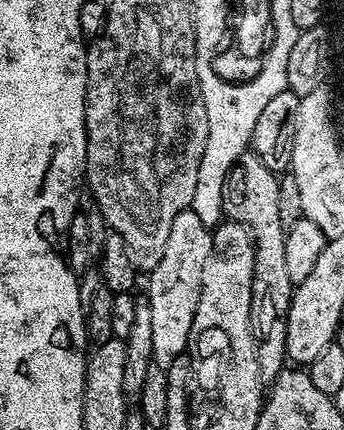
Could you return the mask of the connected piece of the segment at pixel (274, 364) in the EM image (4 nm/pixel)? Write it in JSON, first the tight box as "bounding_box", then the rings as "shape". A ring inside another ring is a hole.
{"bounding_box":[222,150,294,381],"shape":[[[249,150],[238,157],[238,161],[230,169],[226,177],[226,185],[222,185],[222,205],[224,214],[233,223],[240,223],[247,227],[252,235],[252,246],[256,248],[256,256],[253,265],[253,299],[251,325],[252,334],[255,338],[256,353],[258,359],[258,369],[264,381],[271,381],[276,378],[276,374],[286,366],[286,325],[288,324],[288,310],[292,300],[294,284],[290,281],[290,276],[286,270],[286,241],[284,232],[286,228],[282,225],[282,217],[278,217],[278,189],[280,179],[277,172],[266,169],[258,156]]]}

